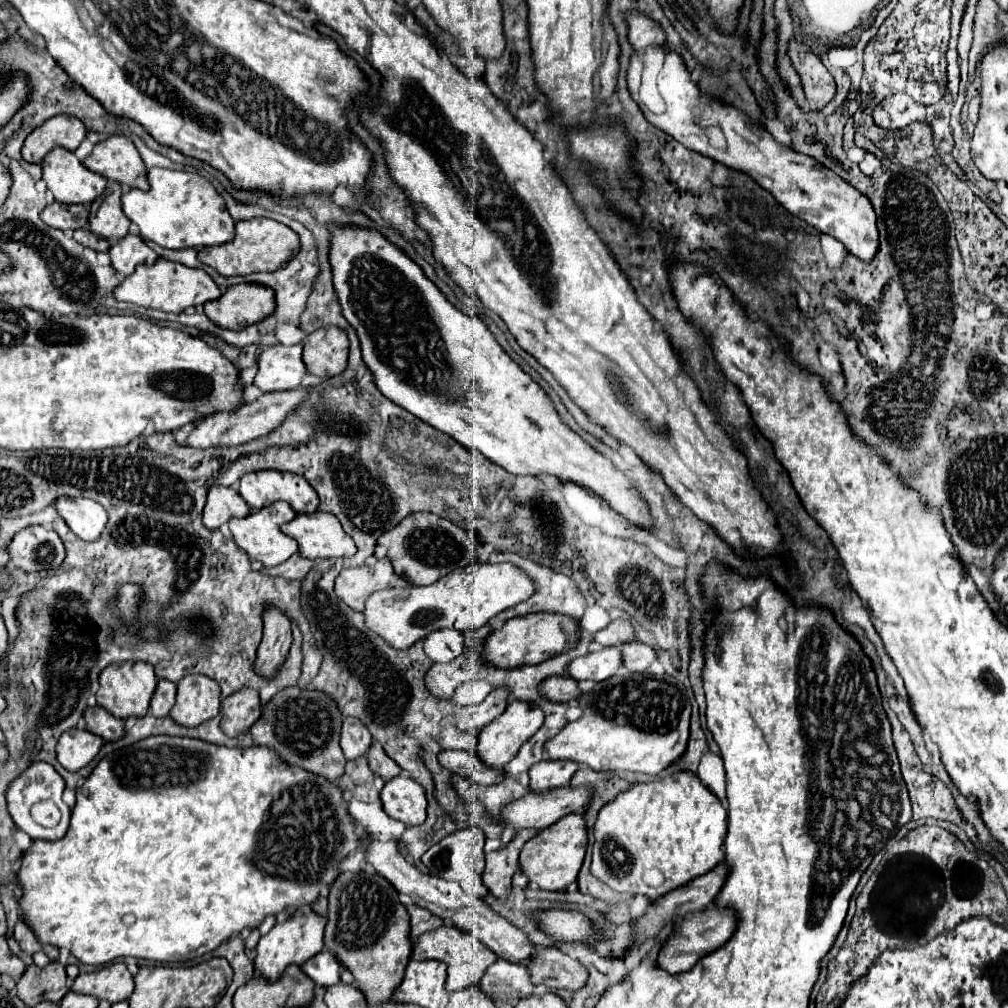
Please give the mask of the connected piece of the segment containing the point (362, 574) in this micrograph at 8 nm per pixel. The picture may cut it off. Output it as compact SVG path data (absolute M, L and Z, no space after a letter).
M379 559L375 567L351 567L343 569L335 579L335 593L355 611L365 609L365 599L381 589L389 587L407 587L409 581L395 575L391 561Z

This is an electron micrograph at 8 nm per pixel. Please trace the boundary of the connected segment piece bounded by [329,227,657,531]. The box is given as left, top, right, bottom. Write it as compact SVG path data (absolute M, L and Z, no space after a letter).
M331 227L329 259L343 315L355 327L363 349L363 361L375 375L375 383L385 397L443 431L459 445L481 451L489 461L513 475L551 475L559 481L585 487L599 495L631 527L641 531L657 529L637 487L615 469L607 457L597 453L559 419L547 393L501 349L493 333L481 321L471 321L471 317L453 307L435 283L423 275L421 267L401 249L375 229Z

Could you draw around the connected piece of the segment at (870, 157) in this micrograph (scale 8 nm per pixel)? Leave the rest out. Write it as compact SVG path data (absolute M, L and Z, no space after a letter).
M867 153L865 155L865 159L861 161L861 171L863 171L863 175L867 175L867 177L871 177L879 167L881 167L881 163L879 163L879 159L873 155L873 153Z

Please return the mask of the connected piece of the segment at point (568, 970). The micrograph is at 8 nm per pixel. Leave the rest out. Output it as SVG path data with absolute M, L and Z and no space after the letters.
M557 947L539 951L529 963L531 981L535 985L545 985L549 989L567 989L579 991L587 983L589 971L579 961L561 953Z

